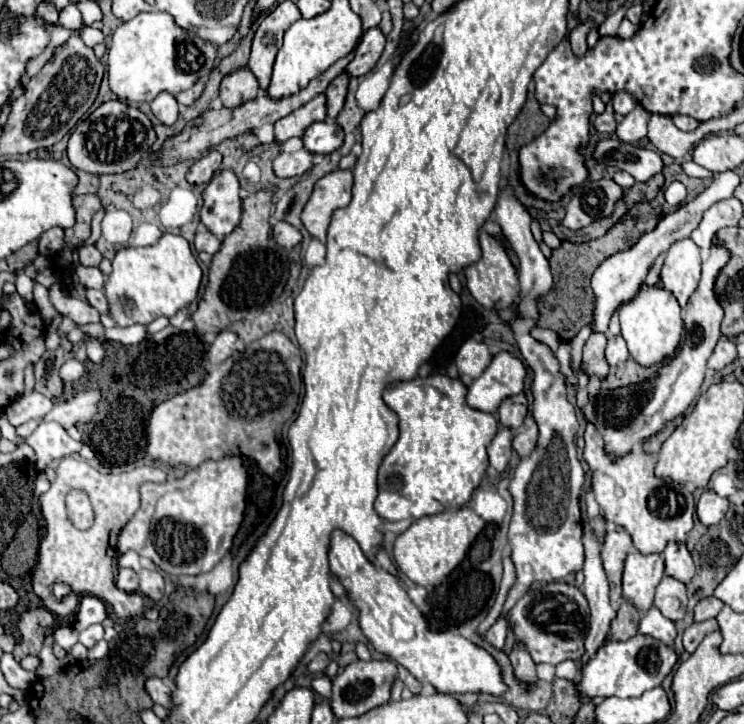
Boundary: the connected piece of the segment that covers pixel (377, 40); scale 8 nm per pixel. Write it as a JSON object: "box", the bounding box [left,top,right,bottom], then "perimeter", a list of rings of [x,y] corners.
{"box":[344,28,386,78],"perimeter":[[[378,28],[366,30],[364,36],[362,36],[362,40],[356,46],[352,62],[344,68],[344,72],[350,78],[358,78],[358,76],[368,74],[376,66],[380,54],[384,50],[384,42],[386,42],[386,38],[384,38],[384,34]]]}

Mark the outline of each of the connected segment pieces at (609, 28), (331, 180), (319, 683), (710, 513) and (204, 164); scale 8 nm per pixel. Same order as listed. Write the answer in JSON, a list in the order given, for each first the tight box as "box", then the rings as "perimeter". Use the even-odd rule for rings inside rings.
[{"box":[598,2,631,36],"perimeter":[[[625,2],[624,6],[619,8],[615,13],[607,16],[604,22],[598,28],[598,33],[603,36],[615,36],[620,26],[621,21],[626,15],[627,10],[631,6],[631,3]]]},{"box":[302,170,352,244],"perimeter":[[[336,170],[320,178],[302,212],[302,224],[310,232],[310,236],[324,244],[332,212],[348,206],[350,198],[352,198],[350,170]]]},{"box":[312,676,332,698],"perimeter":[[[328,676],[316,678],[316,680],[312,682],[312,690],[314,690],[316,694],[320,694],[322,698],[330,698],[330,694],[332,694],[332,690],[330,690],[330,678],[328,678]]]},{"box":[696,490,728,526],"perimeter":[[[704,490],[696,508],[698,508],[696,514],[698,514],[700,522],[704,526],[712,526],[712,524],[718,524],[724,518],[724,514],[728,512],[728,500],[720,498],[712,490]]]},{"box":[188,150,222,184],"perimeter":[[[210,150],[206,156],[194,162],[194,166],[188,172],[188,182],[190,184],[208,184],[212,176],[220,170],[222,156],[216,150]]]}]

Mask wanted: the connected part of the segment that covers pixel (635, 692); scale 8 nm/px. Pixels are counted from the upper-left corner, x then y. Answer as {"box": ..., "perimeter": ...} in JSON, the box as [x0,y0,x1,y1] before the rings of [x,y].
{"box":[574,634,678,698],"perimeter":[[[636,634],[632,640],[626,642],[616,642],[608,640],[604,646],[598,648],[598,652],[584,664],[578,682],[574,682],[576,696],[582,698],[608,698],[608,696],[618,696],[618,698],[636,698],[644,694],[650,688],[660,686],[660,682],[666,678],[666,674],[672,670],[672,666],[678,662],[678,656],[674,648],[668,648],[666,644],[660,644],[658,640],[652,640],[650,636],[640,636]]]}

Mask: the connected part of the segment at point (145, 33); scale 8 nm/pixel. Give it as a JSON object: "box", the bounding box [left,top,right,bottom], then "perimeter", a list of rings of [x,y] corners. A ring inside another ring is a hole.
{"box":[108,12,218,102],"perimeter":[[[140,12],[132,20],[120,24],[112,36],[108,48],[108,82],[112,92],[120,100],[152,102],[160,92],[170,92],[172,96],[176,96],[192,88],[198,80],[206,80],[208,74],[216,68],[216,60],[218,60],[216,46],[180,28],[168,12]]]}

